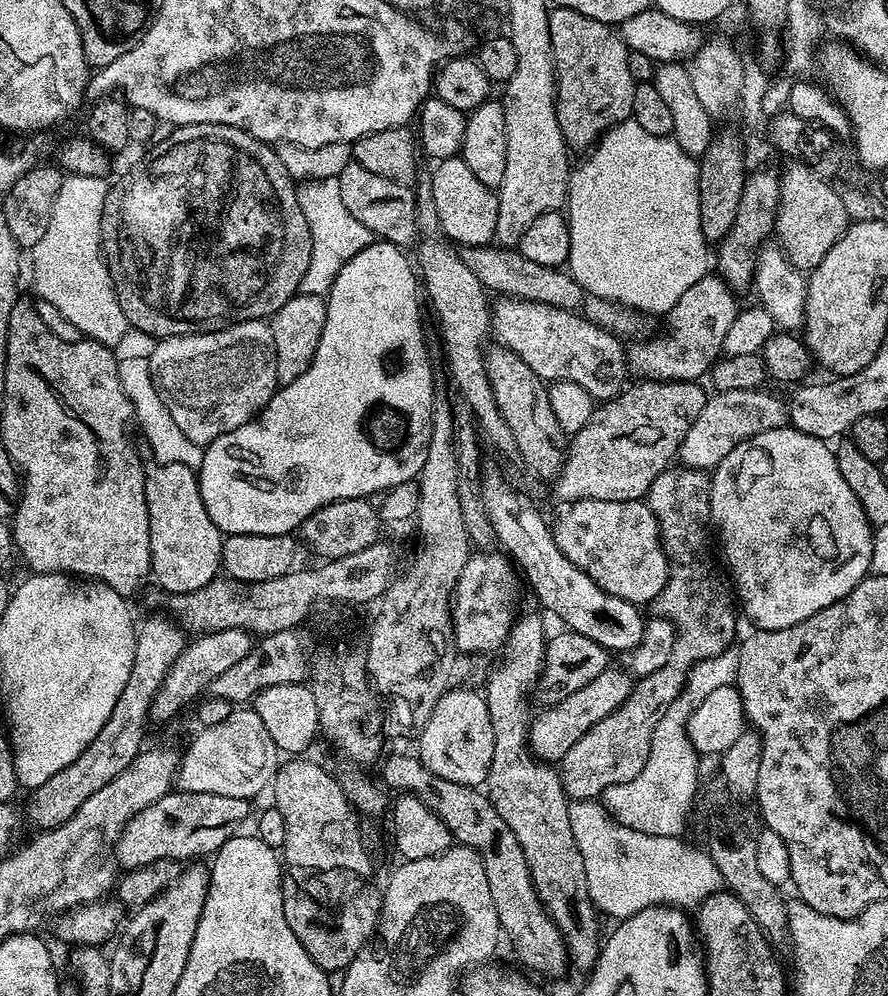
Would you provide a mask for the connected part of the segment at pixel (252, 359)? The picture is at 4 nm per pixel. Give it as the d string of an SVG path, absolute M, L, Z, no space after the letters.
M264 320L238 322L237 324L231 324L229 328L223 328L217 332L191 332L188 336L163 337L157 343L154 354L148 357L148 365L150 366L152 381L158 390L158 398L162 398L162 402L166 406L170 418L174 418L178 430L182 430L182 434L186 434L186 438L190 438L190 442L201 446L207 446L210 442L214 442L214 438L218 438L222 434L230 434L230 430L238 430L238 426L242 426L246 422L253 420L268 405L270 398L275 394L278 387L275 374L274 337L271 333L271 323L265 322Z

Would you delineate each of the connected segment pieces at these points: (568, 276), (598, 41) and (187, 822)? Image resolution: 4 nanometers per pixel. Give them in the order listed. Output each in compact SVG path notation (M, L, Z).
M461 247L459 254L462 262L466 262L466 266L470 266L470 270L474 270L474 274L484 283L484 287L489 293L500 292L496 294L504 298L529 300L546 306L558 306L559 308L571 308L573 310L579 309L581 307L579 304L585 300L582 314L586 319L594 321L599 328L604 328L621 338L627 338L627 336L636 336L632 338L643 337L645 335L643 332L648 328L649 317L645 313L625 308L623 304L616 304L613 300L607 300L606 298L588 296L586 299L584 289L574 279L571 272L560 268L542 266L539 262L530 262L530 258L526 258L515 247Z
M553 7L548 17L548 25L552 35L552 61L556 67L558 126L562 126L562 134L569 149L588 150L608 129L632 116L632 103L638 82L630 74L630 49L613 25L586 18L586 14L578 14L578 10Z
M168 792L158 802L146 806L122 830L114 849L114 860L121 869L141 868L159 860L192 862L216 853L231 836L241 831L240 823L248 816L249 801L226 798L226 794Z

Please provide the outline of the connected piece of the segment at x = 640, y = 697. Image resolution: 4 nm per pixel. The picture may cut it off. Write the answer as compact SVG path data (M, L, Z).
M669 466L662 474L658 474L658 478L654 478L650 486L646 503L658 522L660 541L664 544L664 553L668 556L668 581L662 594L656 596L654 609L656 608L657 617L670 621L676 628L674 650L670 654L670 662L666 662L662 670L649 676L639 677L633 685L632 693L626 698L626 702L622 702L622 706L614 710L614 714L602 718L598 726L586 730L586 734L582 734L582 738L578 738L578 742L574 742L574 746L570 746L570 750L566 750L564 757L559 760L560 780L564 783L564 792L568 795L569 801L596 800L603 797L604 791L610 786L618 786L622 782L630 782L638 778L650 754L654 726L658 726L658 718L662 718L665 710L684 691L689 672L706 658L714 658L733 647L732 639L736 636L738 608L734 603L733 593L726 583L725 573L723 571L720 573L716 569L716 560L708 549L711 514L711 507L708 505L709 479L709 473L699 468Z

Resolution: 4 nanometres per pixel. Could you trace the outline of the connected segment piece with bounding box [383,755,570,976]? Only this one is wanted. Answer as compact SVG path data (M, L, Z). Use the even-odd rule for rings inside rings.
M415 755L390 757L384 764L384 780L389 789L397 788L397 793L412 793L418 797L446 824L457 845L472 848L482 858L482 866L486 866L486 882L490 886L490 899L494 902L494 910L498 910L501 933L512 943L517 958L526 967L544 976L560 976L569 971L568 948L558 926L554 926L538 898L538 890L534 890L526 854L522 854L522 846L518 846L514 830L510 830L503 821L487 795L471 785L438 778L438 774L430 771Z

